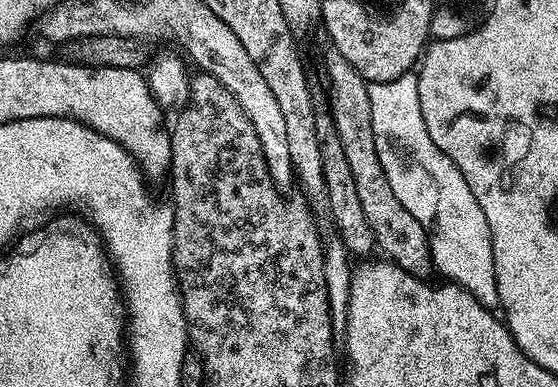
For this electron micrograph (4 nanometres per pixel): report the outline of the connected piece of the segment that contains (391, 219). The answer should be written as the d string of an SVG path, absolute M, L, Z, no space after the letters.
M328 52L323 58L323 70L327 73L327 86L331 89L331 107L329 113L336 124L337 136L341 138L341 148L345 148L345 160L349 160L349 169L353 171L353 180L357 183L357 197L361 200L361 208L365 211L365 220L369 220L369 228L373 228L376 247L384 250L386 257L400 266L405 272L409 272L414 278L426 279L427 273L432 273L431 244L423 225L393 196L393 188L389 188L389 180L385 176L385 168L381 166L381 160L377 154L377 144L373 134L373 112L369 104L368 82L363 79L339 54Z

